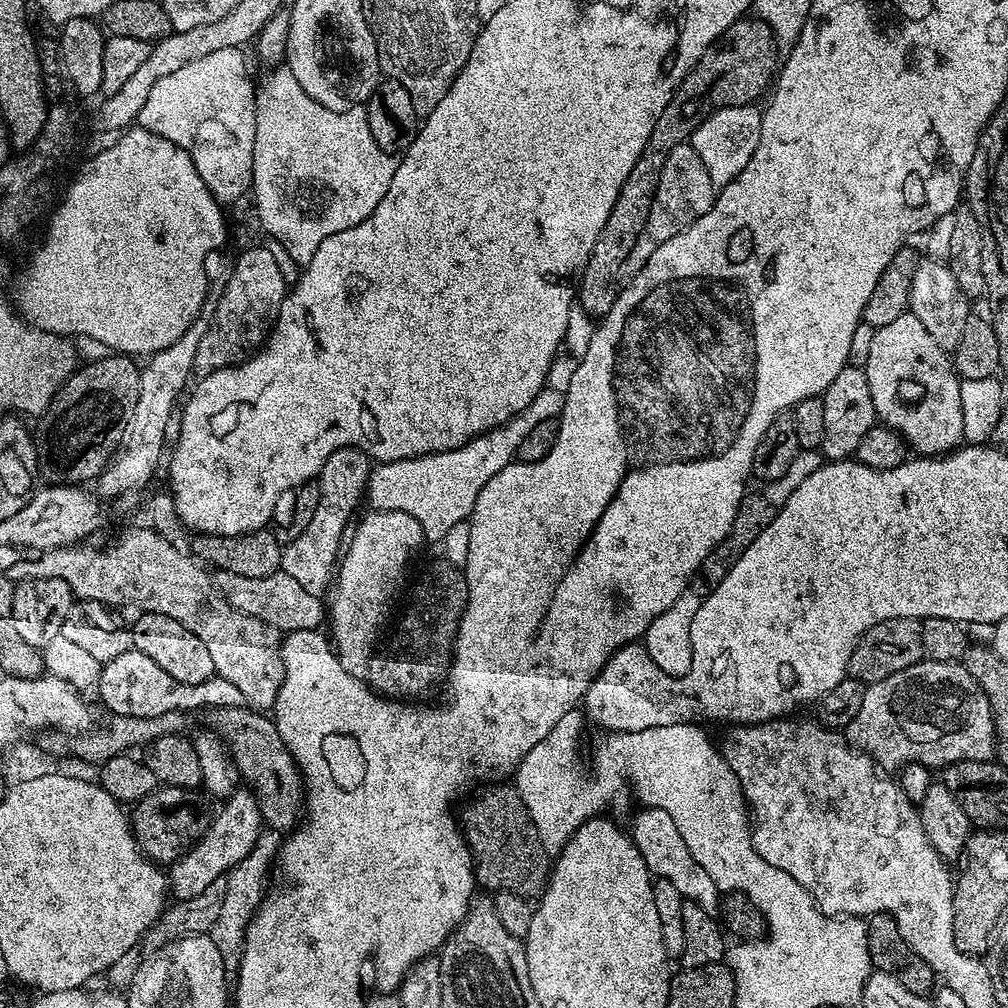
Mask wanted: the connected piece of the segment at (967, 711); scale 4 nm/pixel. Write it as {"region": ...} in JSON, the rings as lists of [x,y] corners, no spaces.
{"region":[[[925,658],[914,666],[906,666],[906,670],[898,670],[898,674],[887,676],[878,682],[867,685],[862,694],[862,706],[847,726],[846,739],[852,747],[859,748],[860,751],[866,753],[881,769],[893,768],[893,770],[899,770],[907,764],[921,764],[933,770],[943,770],[949,764],[959,760],[992,760],[996,754],[996,731],[994,730],[994,718],[990,710],[990,702],[986,698],[982,686],[978,682],[974,682],[971,674],[964,669],[963,663],[951,660],[929,660]]]}

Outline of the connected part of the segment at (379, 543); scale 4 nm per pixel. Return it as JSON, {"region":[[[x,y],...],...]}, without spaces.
{"region":[[[375,510],[367,514],[369,516],[360,525],[355,525],[356,533],[354,528],[343,549],[334,576],[336,597],[332,604],[330,600],[330,640],[336,655],[350,673],[367,669],[368,661],[378,648],[376,639],[380,631],[385,631],[388,600],[392,600],[396,584],[400,584],[404,563],[410,562],[412,548],[422,548],[426,540],[422,526],[418,526],[410,514]]]}

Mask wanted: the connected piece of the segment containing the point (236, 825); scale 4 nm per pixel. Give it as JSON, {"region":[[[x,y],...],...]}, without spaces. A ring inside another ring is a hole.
{"region":[[[237,790],[223,801],[220,813],[211,817],[204,835],[184,853],[178,860],[171,861],[166,875],[170,892],[176,900],[198,898],[206,886],[215,880],[223,880],[228,871],[254,850],[254,842],[258,842],[258,834],[262,830],[262,817],[256,797],[248,790]]]}

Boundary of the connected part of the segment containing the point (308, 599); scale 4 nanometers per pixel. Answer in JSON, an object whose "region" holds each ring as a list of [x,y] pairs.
{"region":[[[283,570],[270,574],[266,578],[246,578],[239,574],[217,571],[214,583],[221,596],[228,601],[228,605],[237,608],[242,614],[258,618],[264,624],[269,624],[281,633],[287,634],[298,630],[319,629],[320,623],[326,620],[326,604],[320,596],[310,594],[299,585],[290,574]]]}

